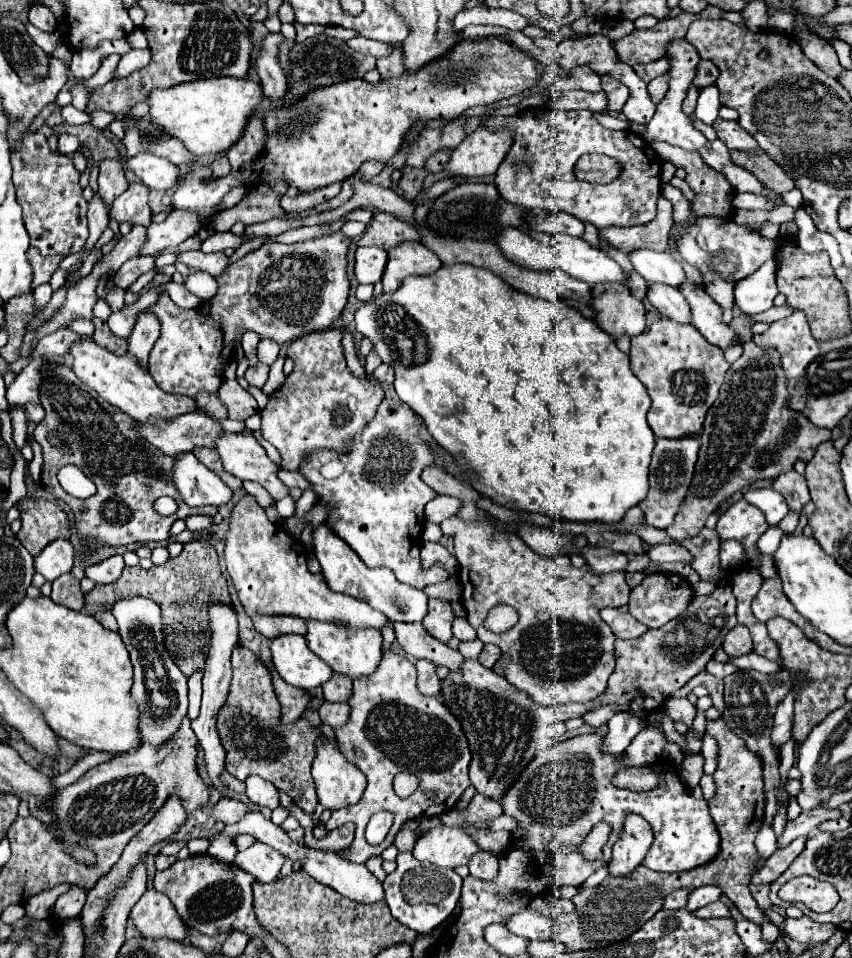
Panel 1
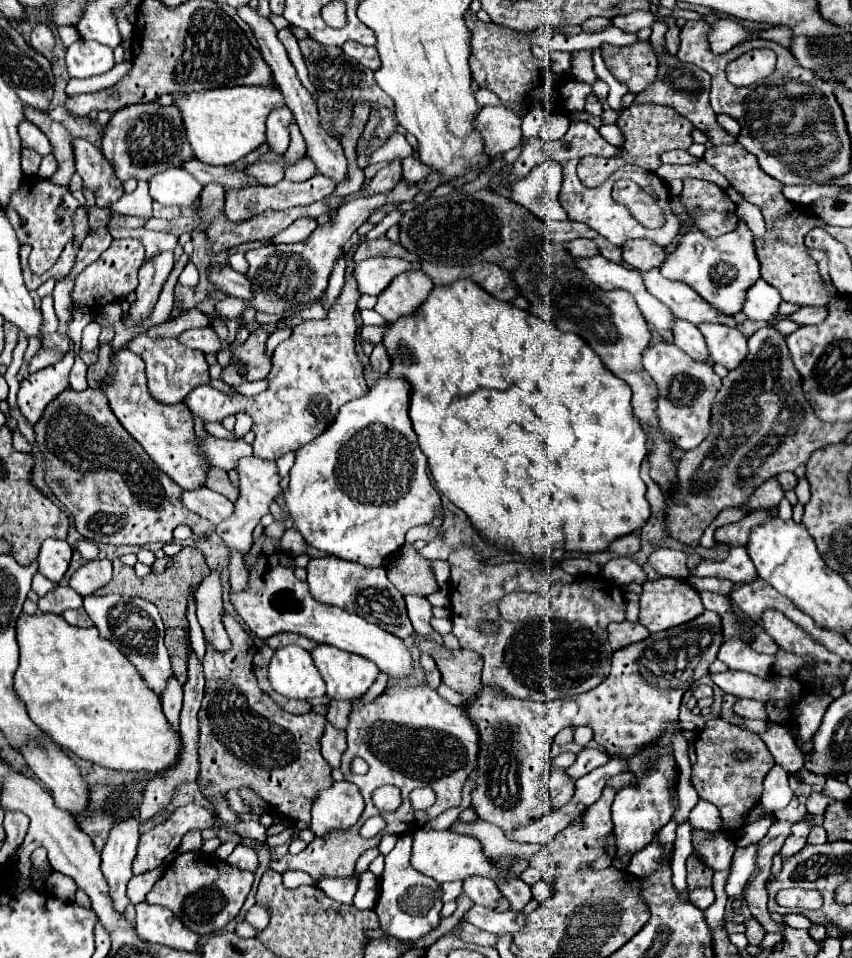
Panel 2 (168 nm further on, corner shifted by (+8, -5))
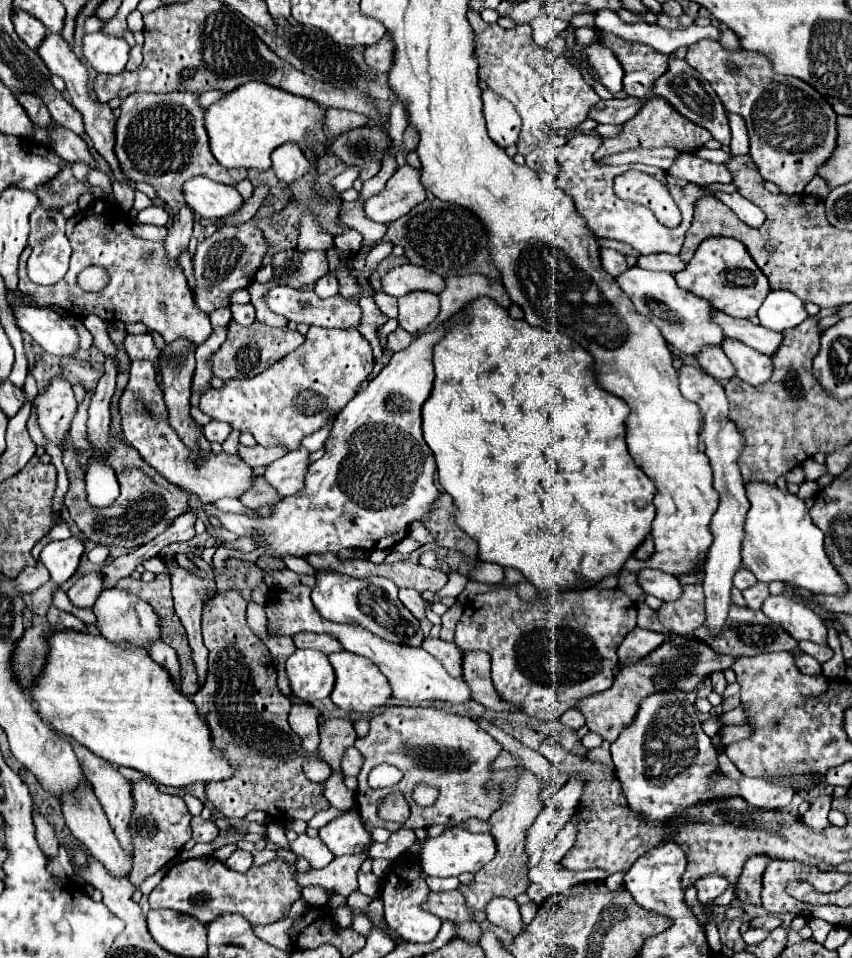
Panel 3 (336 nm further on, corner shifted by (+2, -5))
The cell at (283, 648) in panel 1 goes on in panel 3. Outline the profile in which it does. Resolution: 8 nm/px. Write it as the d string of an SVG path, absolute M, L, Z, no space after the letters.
M298 649L286 661L288 679L294 691L294 697L302 701L326 699L332 693L336 675L326 655L314 649Z

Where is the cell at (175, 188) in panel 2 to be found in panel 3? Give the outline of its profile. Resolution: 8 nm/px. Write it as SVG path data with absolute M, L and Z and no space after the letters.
M192 177L184 183L186 203L204 219L226 219L244 207L236 187L210 181L208 177Z

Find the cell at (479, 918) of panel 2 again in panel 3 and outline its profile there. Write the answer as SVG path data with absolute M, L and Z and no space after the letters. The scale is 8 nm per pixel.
M446 891L446 893L428 893L426 911L438 915L442 921L470 921L472 915L466 909L464 897L460 891Z

